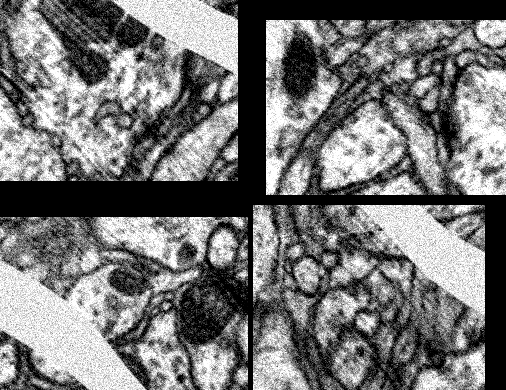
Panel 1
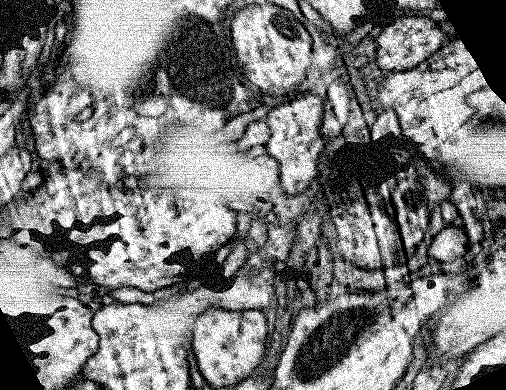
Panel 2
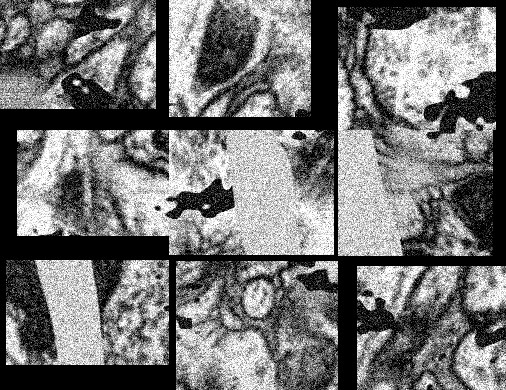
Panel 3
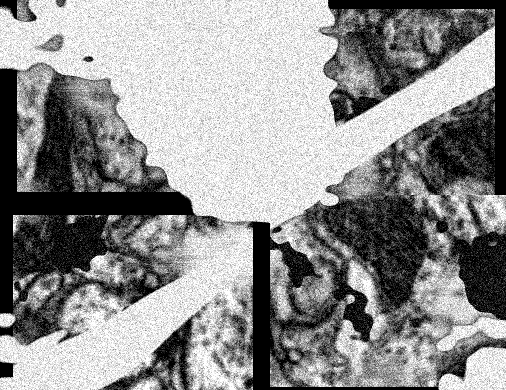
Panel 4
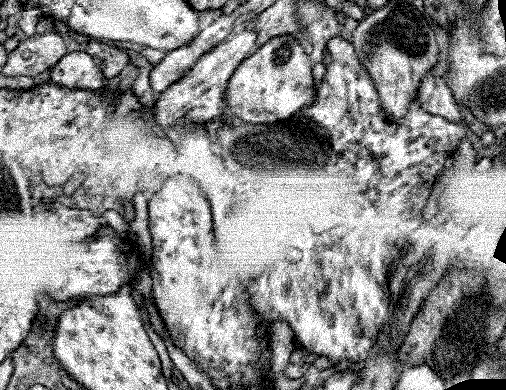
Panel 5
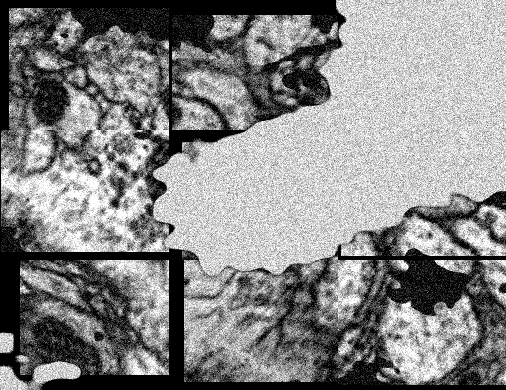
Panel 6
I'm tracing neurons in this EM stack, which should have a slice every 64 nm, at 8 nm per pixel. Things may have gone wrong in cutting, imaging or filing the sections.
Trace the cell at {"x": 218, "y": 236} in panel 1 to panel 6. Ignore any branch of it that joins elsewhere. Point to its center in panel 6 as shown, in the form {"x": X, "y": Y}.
{"x": 70, "y": 24}

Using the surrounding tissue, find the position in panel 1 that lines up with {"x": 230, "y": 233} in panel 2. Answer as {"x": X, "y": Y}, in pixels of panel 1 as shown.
{"x": 458, "y": 76}

